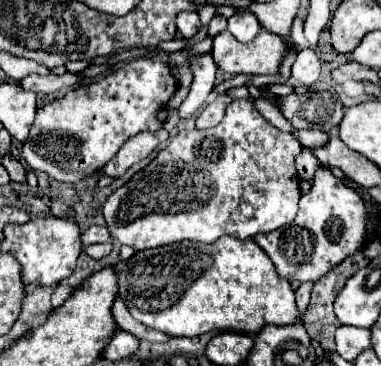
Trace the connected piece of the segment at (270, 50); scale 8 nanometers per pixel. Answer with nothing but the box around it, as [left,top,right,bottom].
[212,30,296,76]

